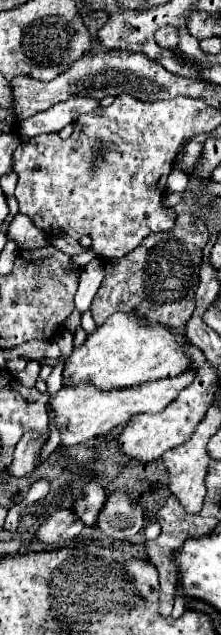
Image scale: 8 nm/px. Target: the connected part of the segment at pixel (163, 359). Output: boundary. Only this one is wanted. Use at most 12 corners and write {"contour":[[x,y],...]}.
{"contour":[[115,313],[63,371],[107,391],[187,371],[191,343]]}

